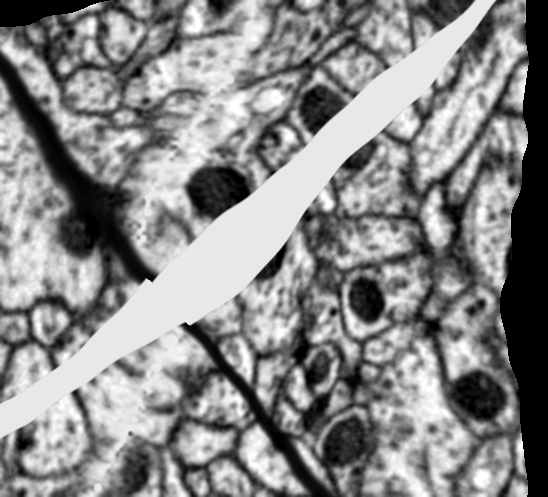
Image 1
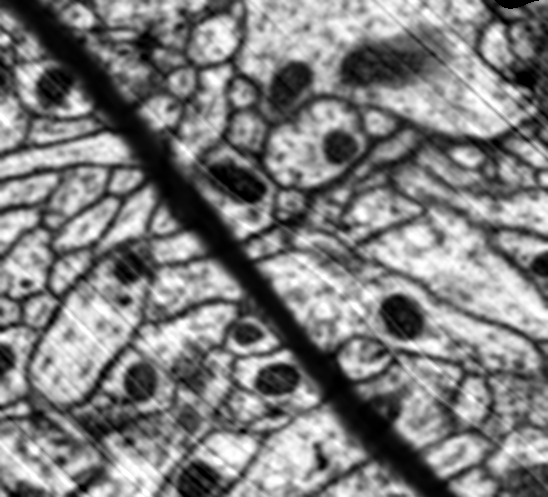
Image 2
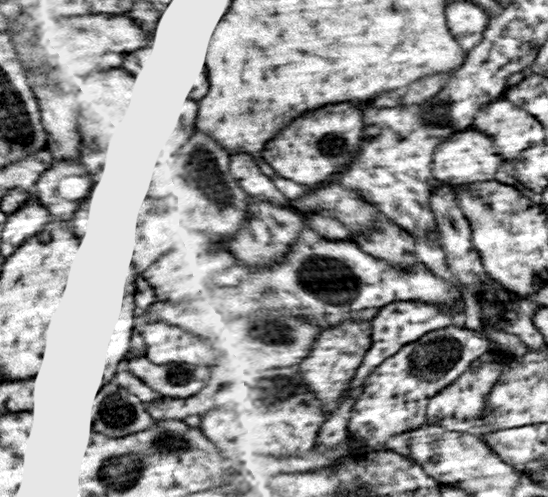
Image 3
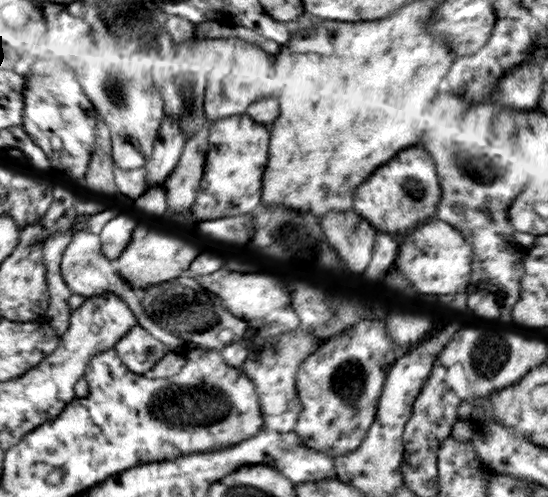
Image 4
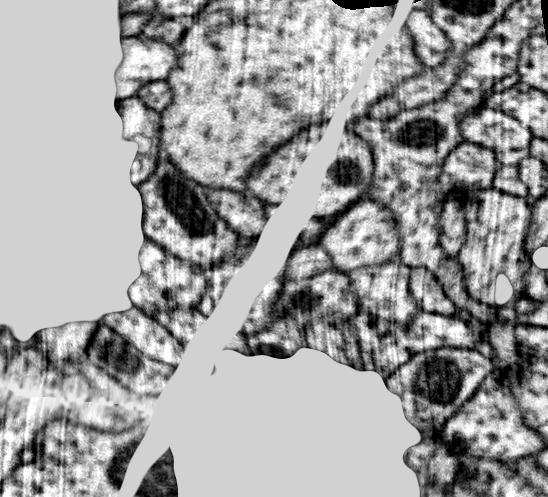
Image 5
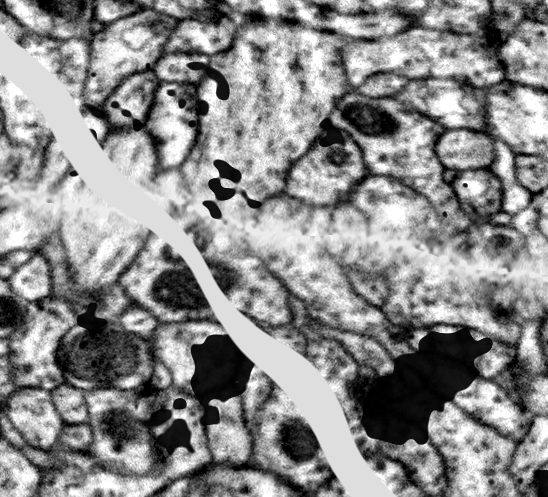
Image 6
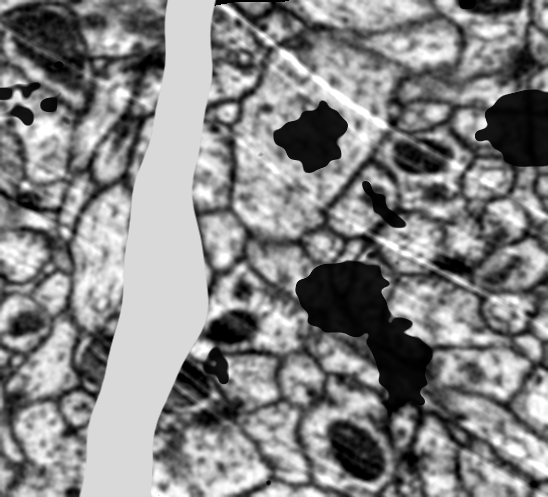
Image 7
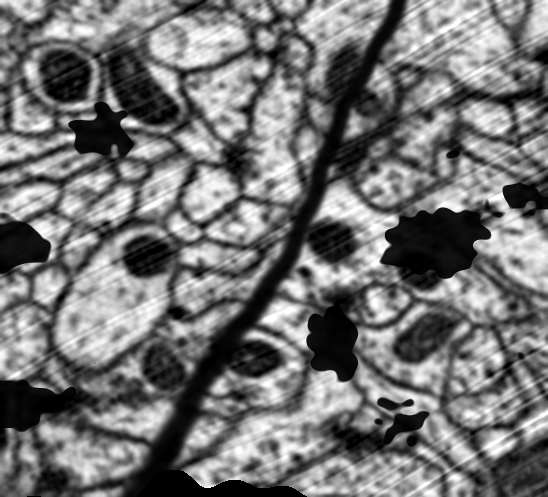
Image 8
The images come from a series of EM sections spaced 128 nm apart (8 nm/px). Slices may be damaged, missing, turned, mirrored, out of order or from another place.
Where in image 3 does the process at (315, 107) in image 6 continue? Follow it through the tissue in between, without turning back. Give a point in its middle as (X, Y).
(360, 26)

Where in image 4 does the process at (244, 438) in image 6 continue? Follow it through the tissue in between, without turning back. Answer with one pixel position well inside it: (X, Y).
(275, 366)

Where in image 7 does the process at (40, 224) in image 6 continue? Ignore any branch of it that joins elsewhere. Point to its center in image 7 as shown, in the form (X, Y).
(20, 253)

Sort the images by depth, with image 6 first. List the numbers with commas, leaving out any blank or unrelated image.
6, 7, 4, 5, 3, 1, 8, 2

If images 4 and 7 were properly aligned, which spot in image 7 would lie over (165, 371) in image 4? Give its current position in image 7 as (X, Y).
(162, 442)

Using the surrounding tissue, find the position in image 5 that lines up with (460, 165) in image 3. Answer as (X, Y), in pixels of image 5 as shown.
(457, 173)

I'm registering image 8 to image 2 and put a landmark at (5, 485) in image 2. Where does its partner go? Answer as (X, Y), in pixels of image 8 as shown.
(28, 464)

